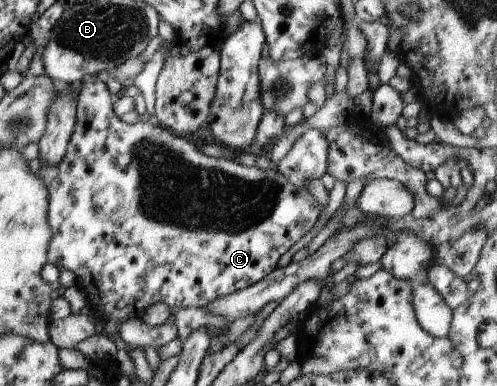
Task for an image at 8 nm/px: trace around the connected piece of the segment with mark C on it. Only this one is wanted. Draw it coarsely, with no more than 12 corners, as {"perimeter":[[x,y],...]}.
{"perimeter":[[96,76],[46,261],[100,331],[264,279],[322,208],[124,123]]}

